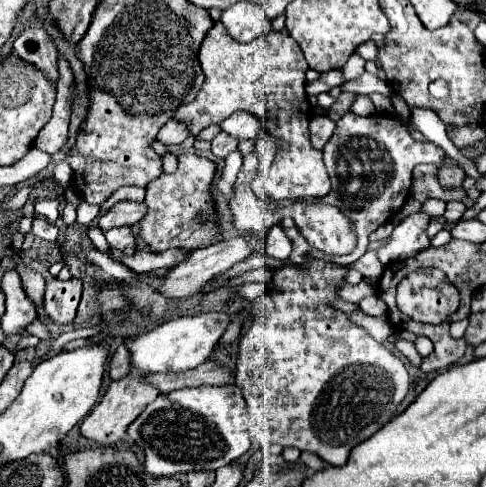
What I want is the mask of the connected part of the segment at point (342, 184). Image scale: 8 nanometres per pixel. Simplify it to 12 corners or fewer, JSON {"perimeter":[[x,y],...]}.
{"perimeter":[[344,114],[322,148],[358,246],[322,254],[280,222],[292,264],[352,264],[408,200],[416,164],[444,150],[412,138],[394,114]]}

